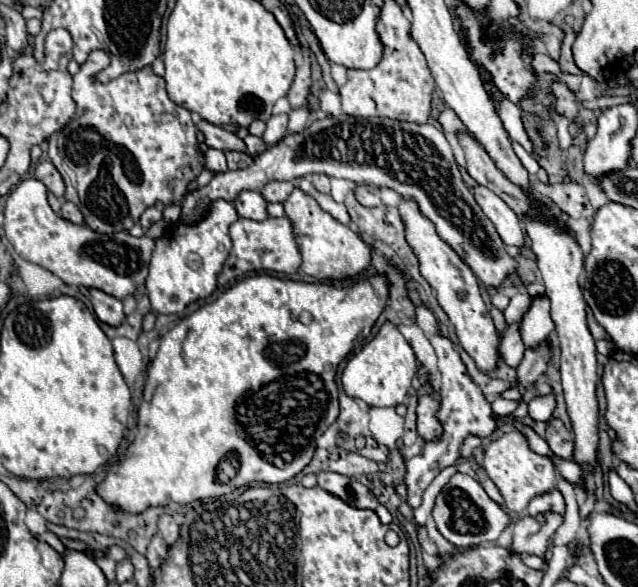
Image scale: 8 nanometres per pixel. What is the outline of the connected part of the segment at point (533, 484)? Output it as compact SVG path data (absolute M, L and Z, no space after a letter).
M507 432L501 438L489 442L485 450L485 460L483 468L487 470L489 478L495 482L499 492L505 498L505 506L509 512L523 514L527 510L527 504L545 492L555 490L557 476L555 476L555 466L549 456L541 456L529 448L527 438L521 432Z

